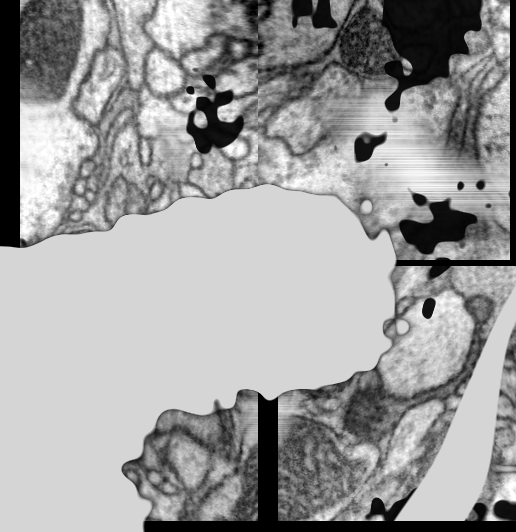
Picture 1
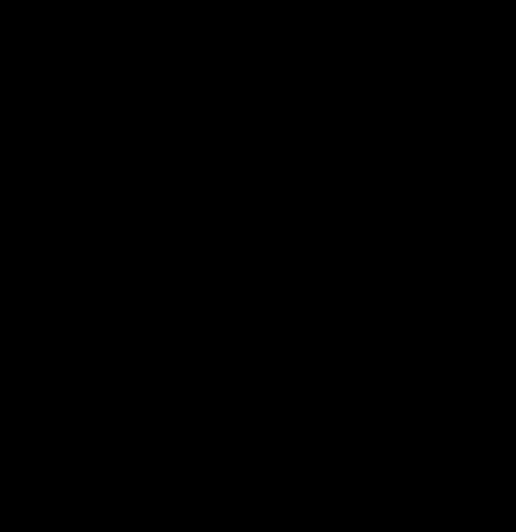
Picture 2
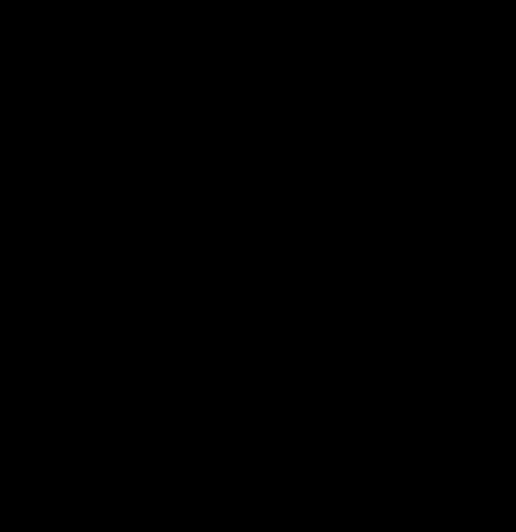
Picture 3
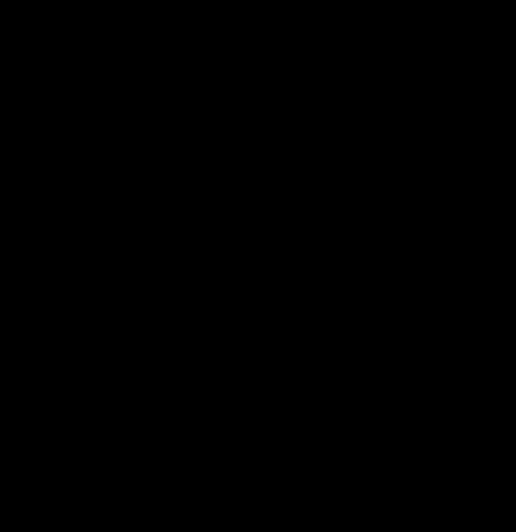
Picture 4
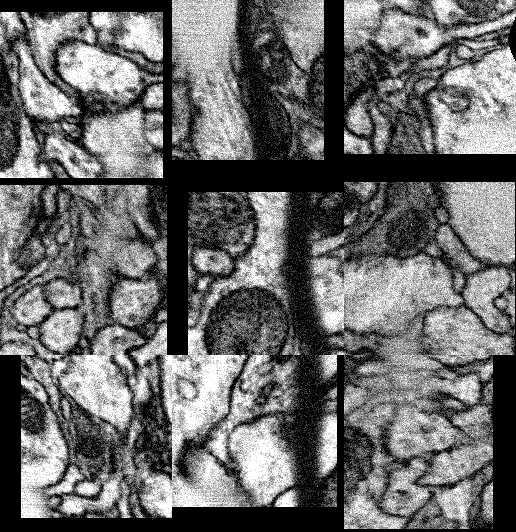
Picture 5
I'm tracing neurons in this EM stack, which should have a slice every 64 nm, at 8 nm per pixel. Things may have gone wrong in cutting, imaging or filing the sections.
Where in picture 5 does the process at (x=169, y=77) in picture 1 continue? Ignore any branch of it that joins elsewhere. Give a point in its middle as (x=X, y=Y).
(x=97, y=127)

